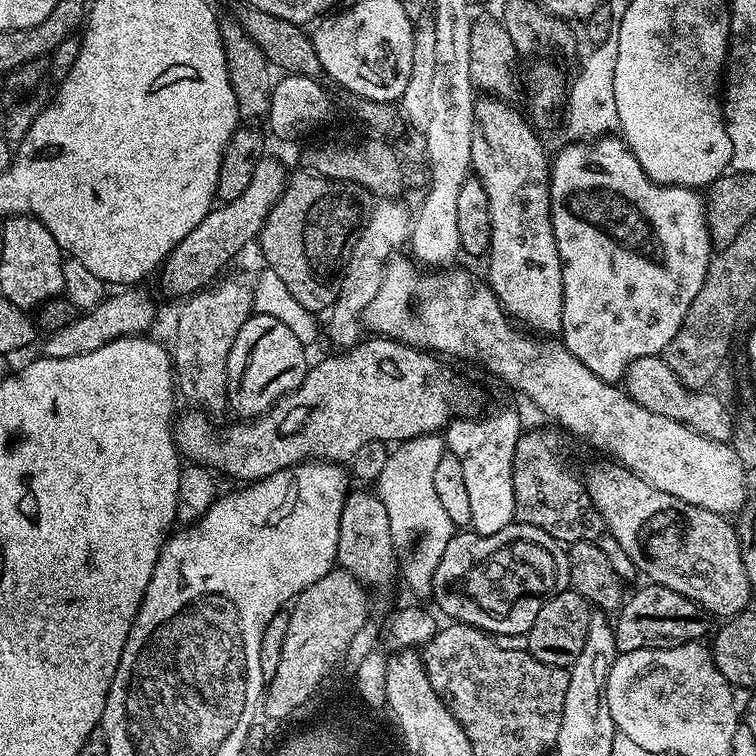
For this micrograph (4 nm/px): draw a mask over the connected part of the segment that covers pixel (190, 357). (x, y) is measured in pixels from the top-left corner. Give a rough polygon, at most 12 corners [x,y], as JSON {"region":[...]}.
{"region":[[223,280],[181,303],[170,344],[179,395],[228,408],[226,362],[254,312]]}

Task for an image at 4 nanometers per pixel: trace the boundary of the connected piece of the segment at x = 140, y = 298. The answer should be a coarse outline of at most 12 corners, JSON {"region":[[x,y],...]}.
{"region":[[128,286],[70,326],[43,355],[74,358],[147,333],[156,304]]}

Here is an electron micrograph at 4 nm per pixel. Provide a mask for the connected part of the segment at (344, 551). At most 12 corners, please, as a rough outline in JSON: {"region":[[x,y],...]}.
{"region":[[349,491],[336,563],[365,589],[398,580],[390,518]]}

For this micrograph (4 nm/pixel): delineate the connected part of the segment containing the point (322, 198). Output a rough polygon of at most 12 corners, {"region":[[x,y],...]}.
{"region":[[289,175],[258,245],[306,310],[340,297],[370,196]]}

